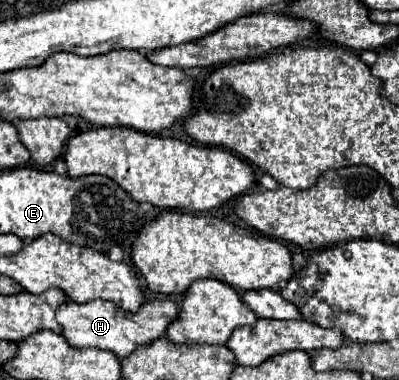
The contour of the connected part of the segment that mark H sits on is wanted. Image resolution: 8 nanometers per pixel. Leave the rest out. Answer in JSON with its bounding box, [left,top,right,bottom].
[56,300,178,358]

